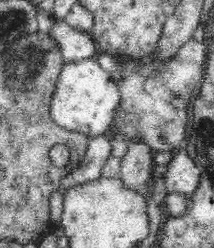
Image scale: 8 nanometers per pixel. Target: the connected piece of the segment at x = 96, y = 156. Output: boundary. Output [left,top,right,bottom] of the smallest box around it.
[62,134,111,190]

